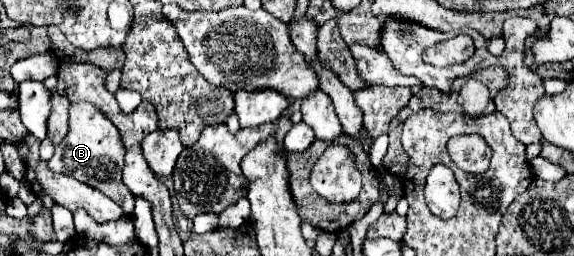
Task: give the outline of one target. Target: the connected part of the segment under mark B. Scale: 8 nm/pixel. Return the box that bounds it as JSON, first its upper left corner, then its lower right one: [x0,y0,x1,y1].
[48,103,134,215]

